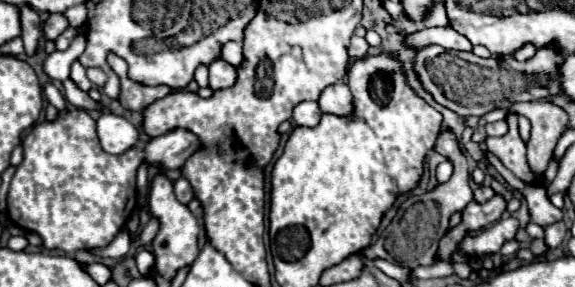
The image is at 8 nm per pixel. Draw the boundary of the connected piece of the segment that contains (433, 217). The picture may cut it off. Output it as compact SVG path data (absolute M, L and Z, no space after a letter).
M442 132L438 142L436 142L436 152L440 152L442 156L450 156L452 164L454 164L454 174L452 180L448 180L446 184L438 186L436 190L430 190L424 196L410 196L402 206L400 206L400 220L394 226L392 234L386 234L384 238L384 254L382 258L386 258L386 250L390 252L392 260L400 266L406 268L414 268L414 266L432 266L436 262L436 250L438 250L438 242L440 238L446 234L448 230L448 220L454 212L464 210L466 204L474 198L474 192L470 188L470 172L468 172L468 162L466 156L458 144L458 138L452 132Z

